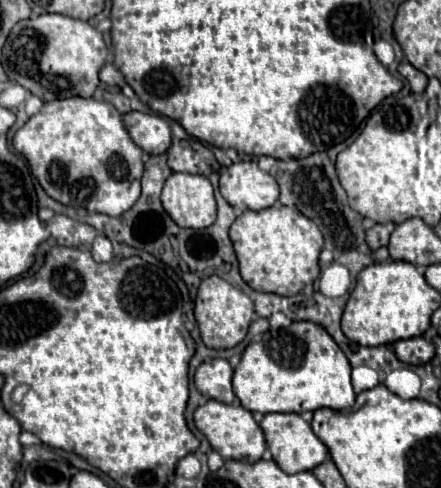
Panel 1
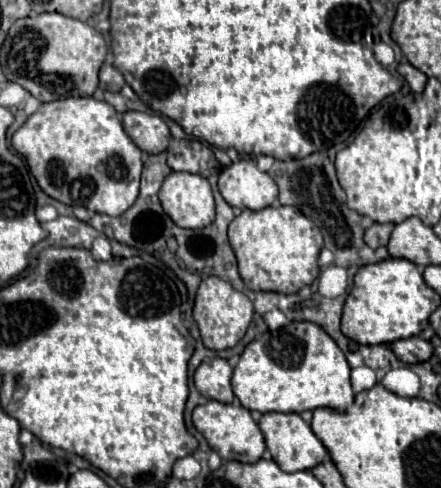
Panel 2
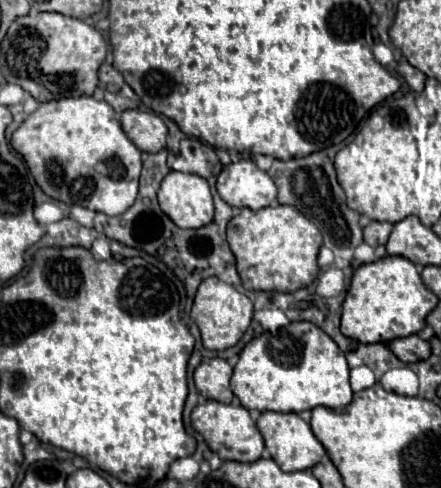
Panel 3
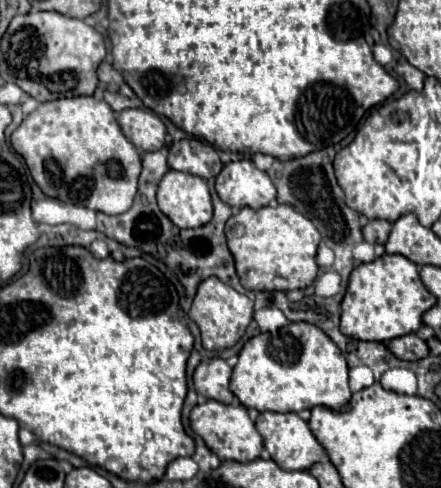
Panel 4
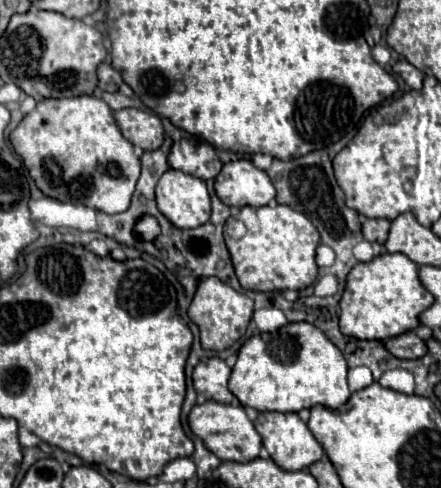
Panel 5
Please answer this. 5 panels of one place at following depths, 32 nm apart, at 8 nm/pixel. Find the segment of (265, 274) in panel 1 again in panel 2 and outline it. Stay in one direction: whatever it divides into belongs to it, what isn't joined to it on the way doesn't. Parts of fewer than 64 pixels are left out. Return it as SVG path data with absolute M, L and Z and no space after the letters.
M268 206L258 212L244 208L240 216L236 216L228 226L228 240L238 260L238 272L244 280L244 286L250 290L266 290L266 292L280 292L280 294L296 294L300 288L310 286L318 274L318 254L322 250L322 236L316 224L308 220L298 208L294 206Z

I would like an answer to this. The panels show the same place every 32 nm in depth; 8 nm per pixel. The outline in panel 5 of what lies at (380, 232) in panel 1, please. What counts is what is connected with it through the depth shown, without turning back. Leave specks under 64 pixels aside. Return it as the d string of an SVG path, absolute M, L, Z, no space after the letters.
M374 218L374 220L366 220L362 224L362 234L368 242L378 242L378 244L384 244L386 238L388 238L388 228L390 228L390 222L388 220L382 220L382 218Z

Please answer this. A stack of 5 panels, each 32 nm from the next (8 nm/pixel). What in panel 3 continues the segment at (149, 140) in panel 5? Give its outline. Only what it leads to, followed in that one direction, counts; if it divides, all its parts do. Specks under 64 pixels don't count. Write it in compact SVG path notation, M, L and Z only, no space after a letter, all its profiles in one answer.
M124 110L120 116L120 126L142 152L160 152L166 148L168 128L158 114L144 110Z

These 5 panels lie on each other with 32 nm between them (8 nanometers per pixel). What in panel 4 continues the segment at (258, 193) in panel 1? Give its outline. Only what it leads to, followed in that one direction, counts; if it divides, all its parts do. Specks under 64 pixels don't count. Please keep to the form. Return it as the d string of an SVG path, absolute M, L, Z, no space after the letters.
M236 160L224 164L216 176L216 192L222 202L232 208L262 208L276 198L270 176L258 170L252 160Z

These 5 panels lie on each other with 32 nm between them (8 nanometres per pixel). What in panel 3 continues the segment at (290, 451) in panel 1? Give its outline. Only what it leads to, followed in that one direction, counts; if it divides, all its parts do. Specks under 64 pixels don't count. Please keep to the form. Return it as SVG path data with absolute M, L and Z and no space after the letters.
M262 412L260 418L256 420L256 426L264 438L266 450L270 452L272 460L284 470L284 472L296 472L296 470L308 470L314 464L322 460L326 454L324 446L316 440L316 436L310 430L310 424L304 422L298 414L280 414L280 412Z

